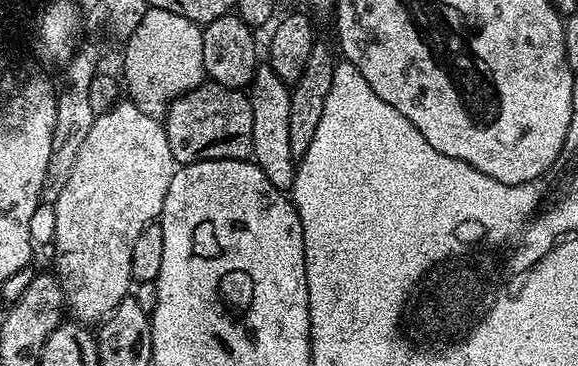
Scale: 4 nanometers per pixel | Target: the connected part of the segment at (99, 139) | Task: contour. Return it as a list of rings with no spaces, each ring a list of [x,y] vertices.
[[[126,98],[120,99],[108,112],[96,115],[91,121],[91,129],[81,136],[81,150],[73,162],[73,170],[69,170],[69,178],[61,186],[61,194],[53,201],[55,208],[55,268],[63,286],[63,298],[68,313],[72,312],[74,319],[79,322],[91,322],[87,320],[102,321],[114,308],[122,302],[132,291],[131,267],[133,266],[133,242],[137,242],[137,234],[145,230],[145,226],[158,221],[165,206],[165,194],[169,194],[169,182],[173,182],[173,174],[177,167],[173,158],[173,150],[169,150],[169,138],[167,129],[156,117],[145,114],[138,103],[130,104]]]

